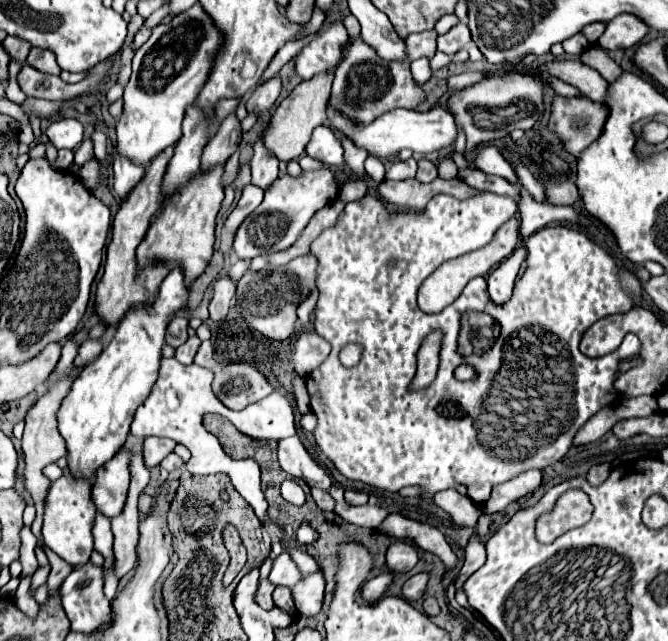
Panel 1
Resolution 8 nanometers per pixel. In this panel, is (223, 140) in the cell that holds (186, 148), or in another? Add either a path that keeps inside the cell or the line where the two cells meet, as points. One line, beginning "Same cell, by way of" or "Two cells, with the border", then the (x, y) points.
Two cells, with the border (201, 169), (201, 158), (205, 146), (217, 133), (221, 122), (229, 114), (235, 113)

